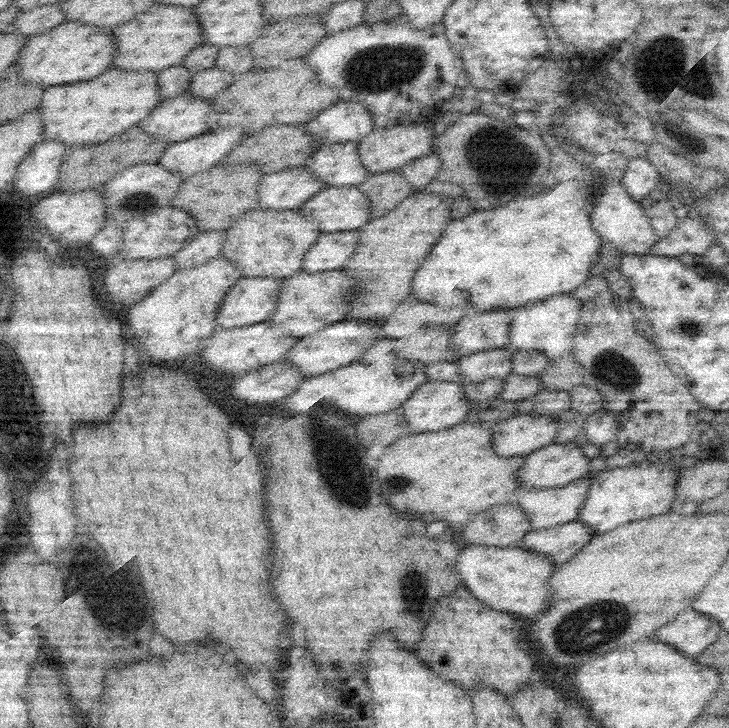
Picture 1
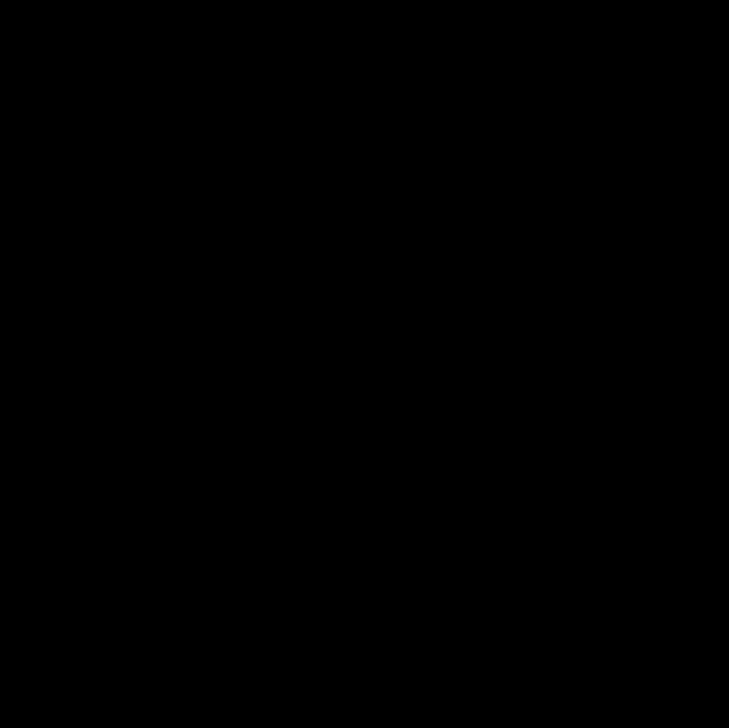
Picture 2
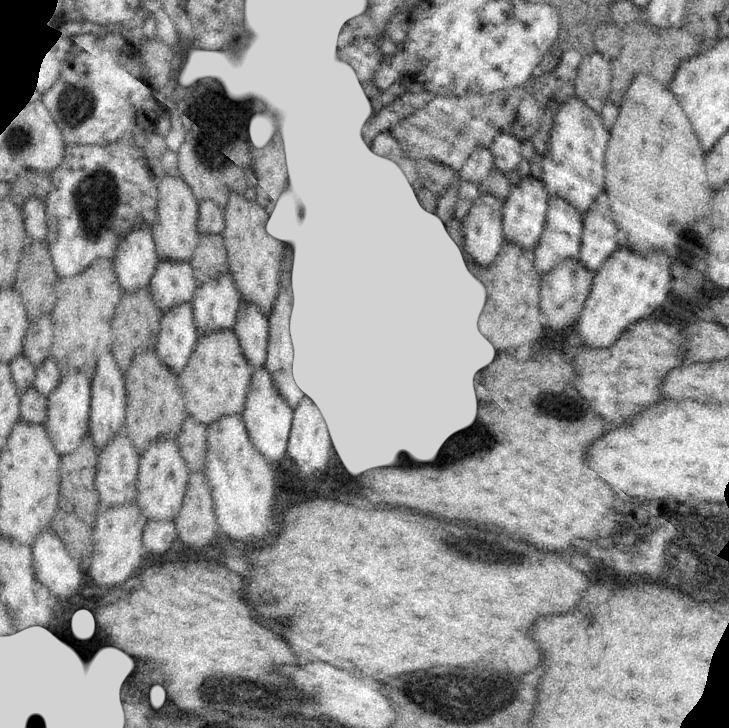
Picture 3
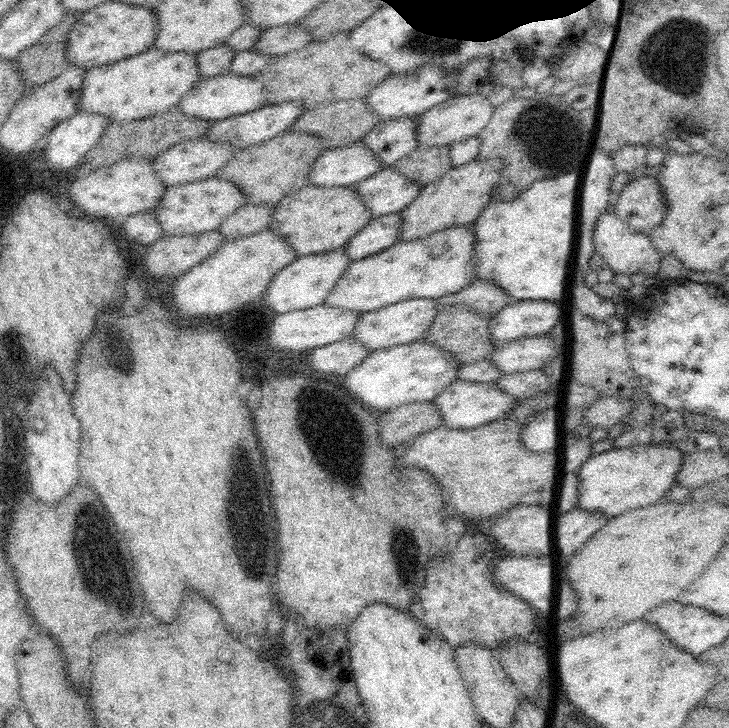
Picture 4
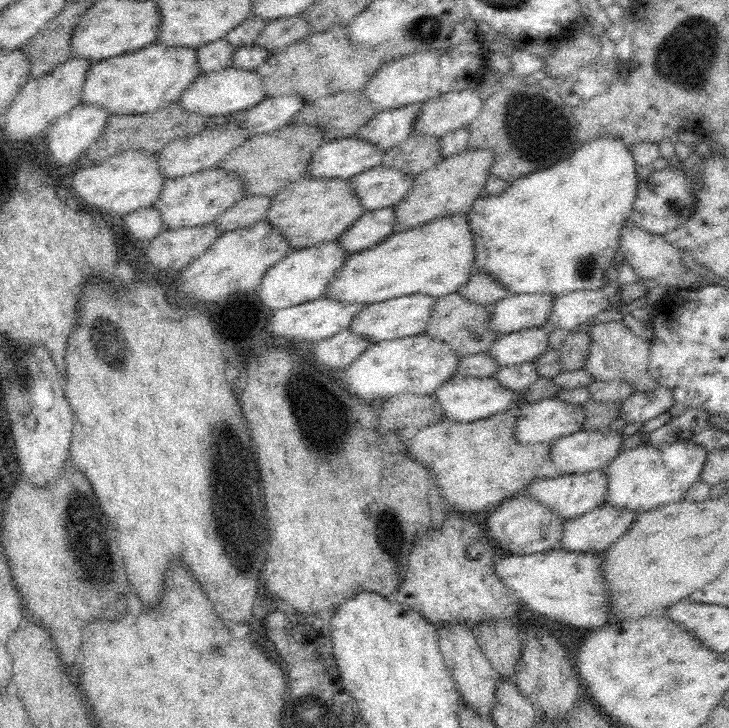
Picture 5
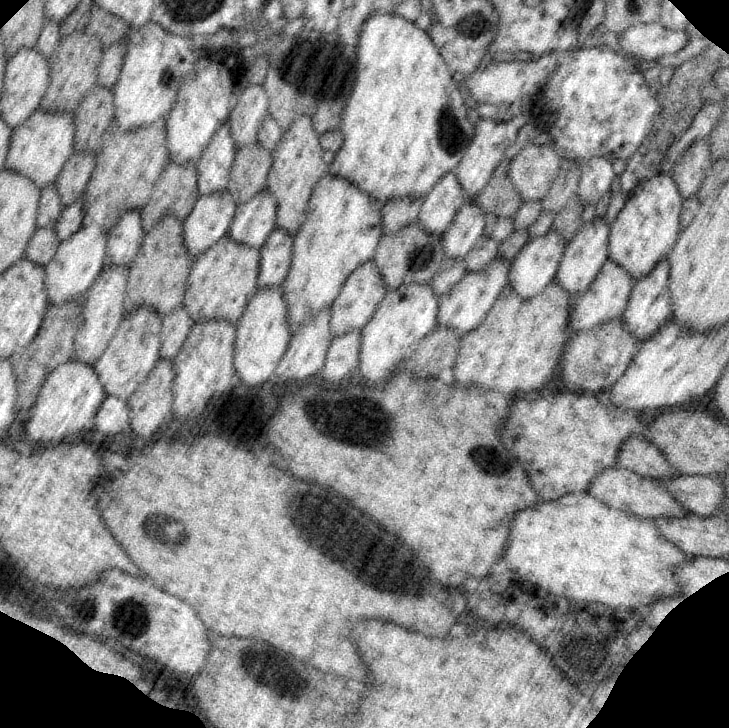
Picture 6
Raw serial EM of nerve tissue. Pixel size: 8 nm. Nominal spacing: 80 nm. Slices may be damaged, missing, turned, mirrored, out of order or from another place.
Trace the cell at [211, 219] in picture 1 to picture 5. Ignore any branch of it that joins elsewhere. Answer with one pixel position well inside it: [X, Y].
[268, 162]

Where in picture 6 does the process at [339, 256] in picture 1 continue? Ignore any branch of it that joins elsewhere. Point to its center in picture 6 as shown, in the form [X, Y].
[276, 253]

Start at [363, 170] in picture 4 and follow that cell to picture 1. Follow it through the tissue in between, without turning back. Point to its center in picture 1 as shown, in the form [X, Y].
[288, 190]

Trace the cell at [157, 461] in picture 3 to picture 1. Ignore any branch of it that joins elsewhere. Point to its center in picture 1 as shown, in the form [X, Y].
[150, 237]

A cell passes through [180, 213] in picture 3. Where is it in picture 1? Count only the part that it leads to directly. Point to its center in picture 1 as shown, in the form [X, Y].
[385, 150]

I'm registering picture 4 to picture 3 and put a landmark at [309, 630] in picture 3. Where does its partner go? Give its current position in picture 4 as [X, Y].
[105, 407]

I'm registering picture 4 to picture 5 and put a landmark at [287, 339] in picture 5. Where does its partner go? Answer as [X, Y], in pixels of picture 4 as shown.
[300, 341]

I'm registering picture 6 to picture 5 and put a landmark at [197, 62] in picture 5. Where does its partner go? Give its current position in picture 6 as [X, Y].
[32, 271]

